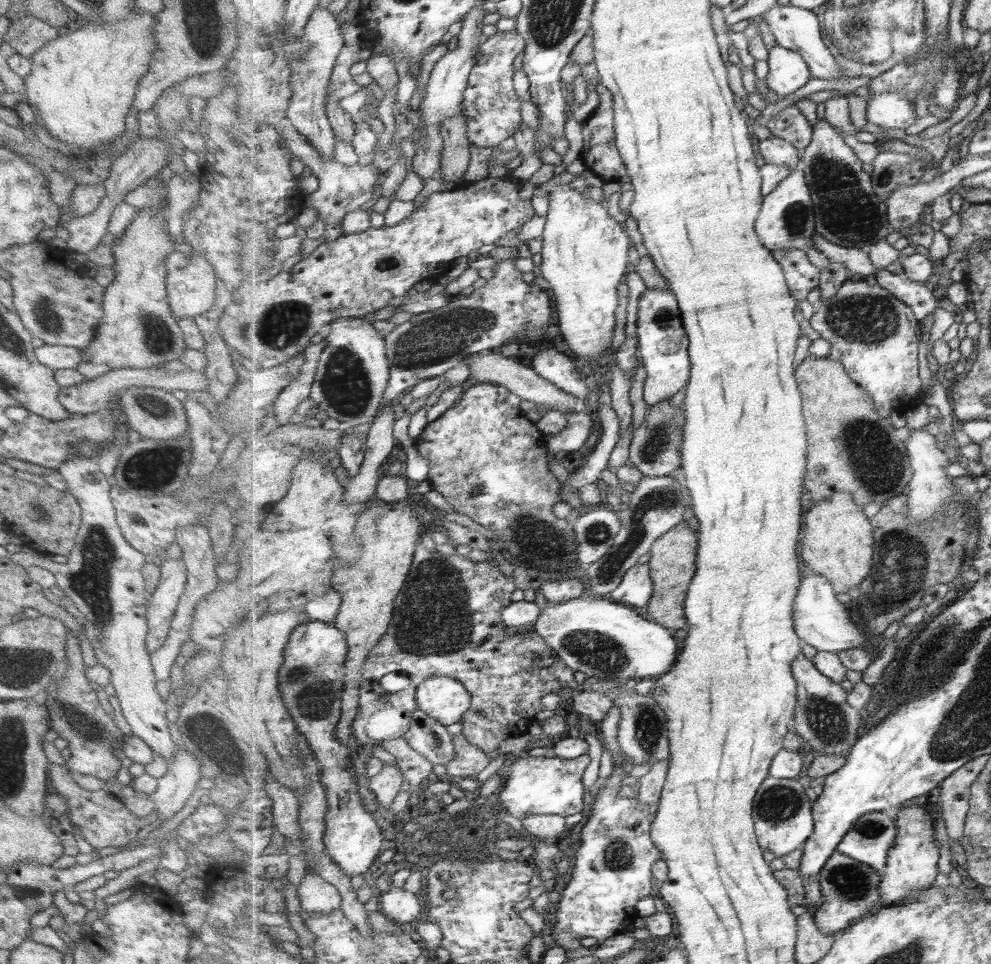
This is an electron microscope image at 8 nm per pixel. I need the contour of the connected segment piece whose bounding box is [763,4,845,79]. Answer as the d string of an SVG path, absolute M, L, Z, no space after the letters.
M791 4L777 5L763 14L763 20L768 24L768 28L774 35L777 44L800 52L804 56L813 77L825 79L845 76L835 55L823 37L822 26L817 13Z

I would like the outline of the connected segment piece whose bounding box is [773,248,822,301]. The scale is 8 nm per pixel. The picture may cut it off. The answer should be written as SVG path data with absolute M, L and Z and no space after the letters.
M797 248L777 250L773 257L784 268L789 289L797 301L806 300L809 292L820 286L822 272L805 251Z

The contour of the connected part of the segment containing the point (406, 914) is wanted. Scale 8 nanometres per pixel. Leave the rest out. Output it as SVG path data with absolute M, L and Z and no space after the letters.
M393 887L381 894L379 900L382 913L397 923L410 922L414 924L418 921L419 914L423 912L419 896L403 887Z

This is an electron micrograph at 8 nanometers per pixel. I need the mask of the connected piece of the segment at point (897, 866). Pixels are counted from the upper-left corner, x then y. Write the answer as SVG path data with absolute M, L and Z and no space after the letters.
M905 801L899 806L896 814L897 840L889 852L888 861L883 868L883 880L880 884L882 900L881 907L894 905L909 895L922 895L937 880L939 874L939 846L935 842L934 819L929 812L911 801Z

